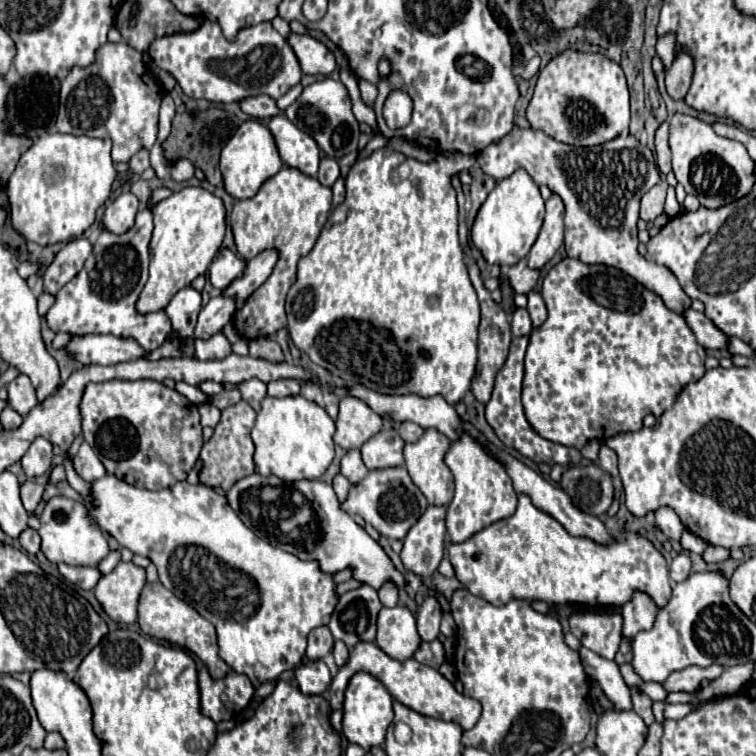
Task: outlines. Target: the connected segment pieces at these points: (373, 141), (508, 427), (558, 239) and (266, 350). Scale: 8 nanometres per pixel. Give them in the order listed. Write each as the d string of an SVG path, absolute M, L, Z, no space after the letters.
M375 135L375 137L371 137L371 139L369 139L369 143L365 145L365 149L361 149L361 151L359 151L357 159L361 159L361 157L367 157L367 155L371 155L373 151L377 151L377 149L383 149L383 147L387 147L387 139L383 139L381 135Z
M513 337L511 341L511 351L509 351L509 357L507 357L507 363L505 367L499 371L499 377L495 379L495 391L493 391L493 397L491 401L487 403L487 409L485 409L485 417L487 417L487 423L495 429L497 437L507 445L507 447L513 447L517 449L521 455L529 457L531 461L535 463L547 463L547 465L563 465L563 467L569 467L569 465L575 465L579 459L581 459L581 453L573 447L563 447L559 443L551 443L539 435L535 435L535 431L531 429L531 425L527 423L525 419L525 413L523 413L523 405L521 405L521 379L523 379L523 357L525 357L525 349L527 349L527 337L519 339L519 337Z
M551 195L551 199L547 201L547 213L545 213L545 221L539 231L539 237L527 255L531 269L541 269L561 247L561 243L563 243L563 211L565 211L563 201L557 195Z
M255 339L249 343L249 355L251 357L261 357L261 359L267 359L267 361L273 361L273 363L279 363L283 361L283 353L281 353L281 347L273 341L273 339Z

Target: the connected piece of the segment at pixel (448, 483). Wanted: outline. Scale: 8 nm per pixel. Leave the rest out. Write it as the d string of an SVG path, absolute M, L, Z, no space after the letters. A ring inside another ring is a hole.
M427 429L415 443L405 445L405 467L411 481L431 505L449 505L453 499L453 475L443 457L451 441L437 429Z

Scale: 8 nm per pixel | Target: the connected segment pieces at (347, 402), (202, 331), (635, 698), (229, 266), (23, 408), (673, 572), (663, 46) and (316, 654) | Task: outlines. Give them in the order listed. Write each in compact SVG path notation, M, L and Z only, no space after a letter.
M343 397L339 401L339 417L335 421L337 431L333 441L343 449L359 449L367 439L381 431L381 415L371 411L367 403L355 397Z
M223 295L211 299L199 313L193 337L209 339L215 333L221 333L221 329L231 321L233 313L235 313L235 301L223 301Z
M631 687L631 701L633 701L633 711L647 723L647 725L651 725L655 719L653 719L653 711L651 711L651 705L653 705L653 701L645 695L645 693L641 693L637 687Z
M221 247L209 267L209 281L215 289L225 289L233 279L237 279L239 275L243 275L243 267L245 267L245 261L239 259L233 251Z
M23 373L7 385L7 391L9 391L9 405L23 417L37 405L35 387L31 385L29 377Z
M679 553L669 565L669 577L673 581L685 581L689 577L689 573L691 573L691 559L687 555Z
M667 33L667 35L659 37L659 41L657 41L657 55L661 57L665 69L671 67L671 59L675 57L675 35L673 33Z
M317 627L315 631L311 631L309 635L309 643L307 643L307 659L315 661L315 659L323 659L327 653L331 653L333 649L333 635L329 631L329 627Z

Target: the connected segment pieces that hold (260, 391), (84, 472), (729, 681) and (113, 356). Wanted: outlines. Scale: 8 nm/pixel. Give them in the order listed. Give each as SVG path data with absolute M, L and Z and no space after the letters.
M249 379L239 385L243 401L247 401L255 411L261 409L261 401L267 397L267 385L259 379Z
M83 443L77 455L73 457L73 467L77 475L85 481L97 481L105 475L105 467L99 463L97 455L91 451L91 447L87 447L87 443Z
M749 661L745 665L735 665L735 667L727 667L725 673L721 677L717 677L715 681L711 681L709 687L701 689L699 695L693 693L669 693L667 701L671 703L687 703L687 701L707 701L707 699L715 699L721 695L733 695L739 691L739 687L743 683L747 683L751 679L751 673L755 671L755 661Z
M115 335L73 337L67 349L77 357L81 365L115 365L123 361L135 361L147 355L147 351L135 339Z

